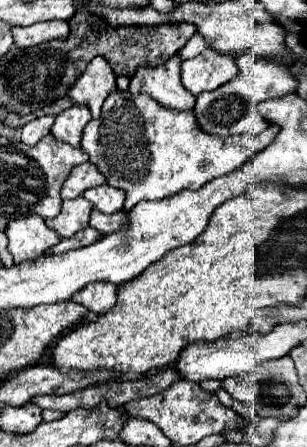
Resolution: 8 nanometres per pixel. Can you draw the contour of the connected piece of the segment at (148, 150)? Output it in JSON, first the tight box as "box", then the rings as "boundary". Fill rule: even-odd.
{"box":[82,91,278,211],"boundary":[[[118,91],[106,99],[100,119],[90,121],[86,125],[84,137],[82,137],[82,149],[88,153],[90,163],[94,163],[102,171],[108,185],[126,191],[124,209],[130,211],[138,201],[164,199],[164,197],[180,193],[182,189],[200,189],[210,179],[238,169],[254,153],[266,149],[274,141],[276,133],[278,133],[278,125],[270,125],[264,133],[254,137],[254,145],[248,149],[246,135],[242,135],[242,137],[212,137],[198,127],[192,111],[166,109],[166,107],[158,105],[148,95],[132,97],[128,91]]]}

